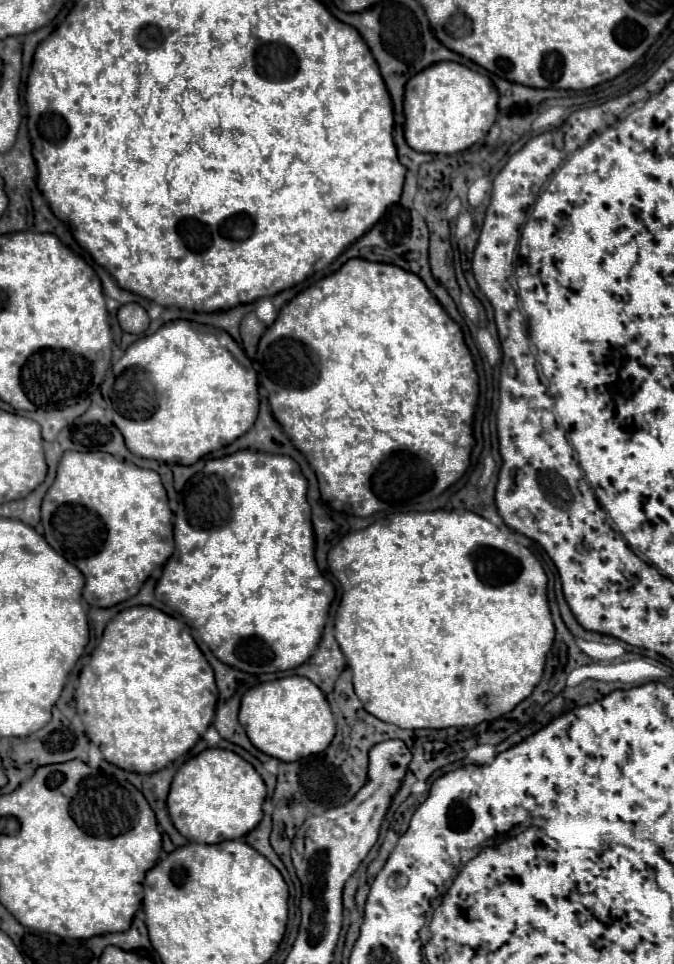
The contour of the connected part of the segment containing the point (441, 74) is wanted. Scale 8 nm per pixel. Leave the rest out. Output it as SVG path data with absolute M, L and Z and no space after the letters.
M442 61L426 67L406 83L406 143L420 153L460 153L482 141L496 121L498 91L490 77L460 63Z

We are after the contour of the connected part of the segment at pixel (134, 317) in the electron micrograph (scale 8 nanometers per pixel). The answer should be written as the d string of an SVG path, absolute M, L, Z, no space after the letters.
M126 303L118 311L118 323L126 333L142 333L150 325L150 317L142 305Z

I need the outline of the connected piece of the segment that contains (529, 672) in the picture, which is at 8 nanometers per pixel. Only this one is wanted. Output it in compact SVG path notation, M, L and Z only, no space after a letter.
M410 511L398 513L388 519L376 521L362 531L354 531L342 537L341 541L328 553L328 567L325 577L334 585L337 596L331 603L329 622L324 631L332 631L338 641L344 663L352 674L354 691L362 701L364 709L378 717L380 721L398 725L402 729L448 729L448 727L472 727L482 721L496 721L502 715L510 713L520 701L524 701L534 687L538 685L546 655L554 643L554 623L548 609L548 593L546 593L546 573L540 561L532 555L532 551L510 539L510 553L506 553L508 539L500 535L500 531L484 517L464 511Z

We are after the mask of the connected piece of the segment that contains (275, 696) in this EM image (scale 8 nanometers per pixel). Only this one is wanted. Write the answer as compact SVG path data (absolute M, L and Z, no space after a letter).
M284 677L250 689L242 697L240 723L256 749L278 759L298 761L322 753L334 737L334 715L324 693L306 677Z

